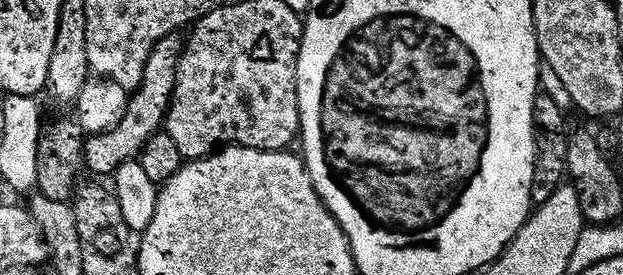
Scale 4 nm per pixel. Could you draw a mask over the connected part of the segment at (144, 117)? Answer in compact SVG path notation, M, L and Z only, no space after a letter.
M176 33L163 36L163 40L159 40L151 48L141 83L128 95L127 109L119 124L115 124L115 128L110 130L90 134L84 139L84 169L88 173L90 170L93 174L112 176L119 168L119 164L134 161L150 136L162 129L165 114L169 110L169 102L173 98L177 61L183 49L182 39L177 37Z

